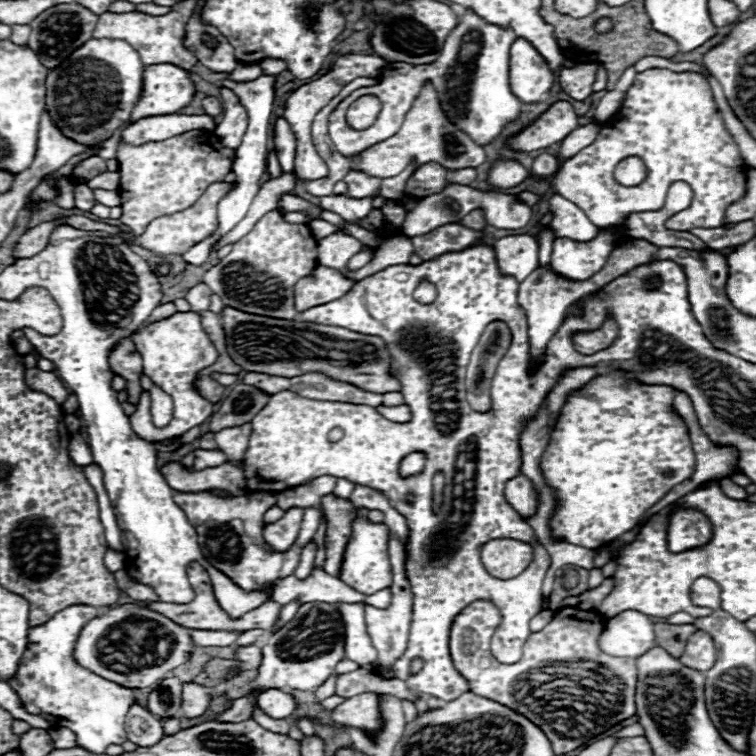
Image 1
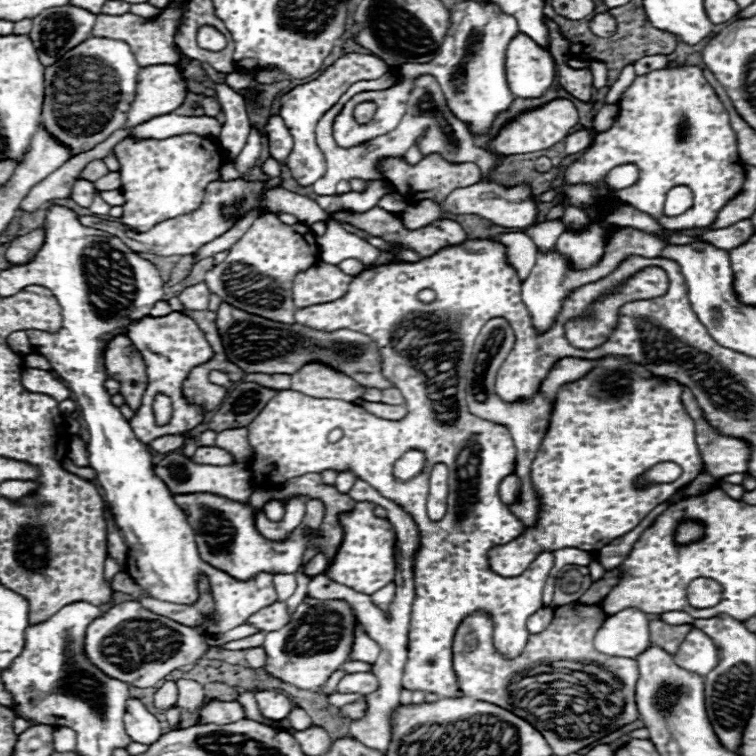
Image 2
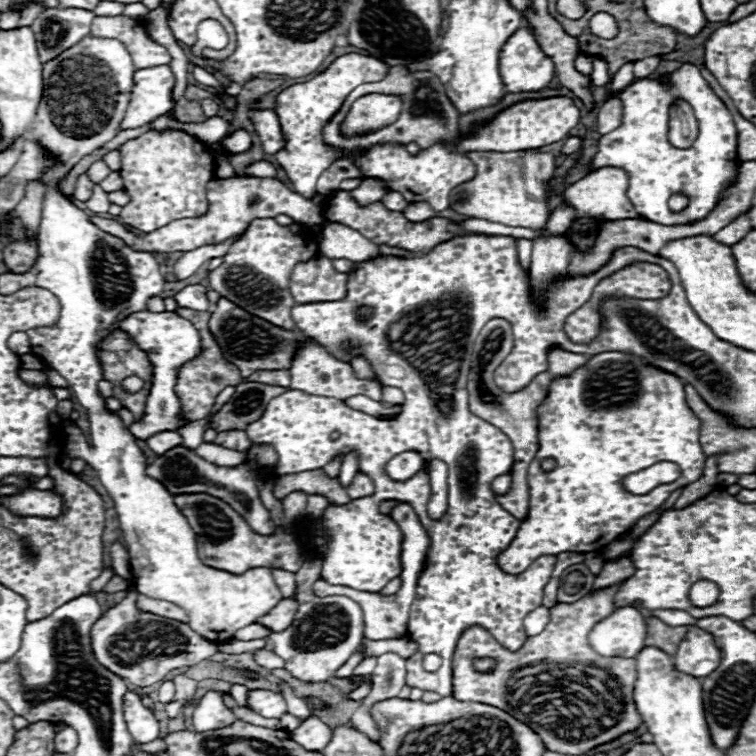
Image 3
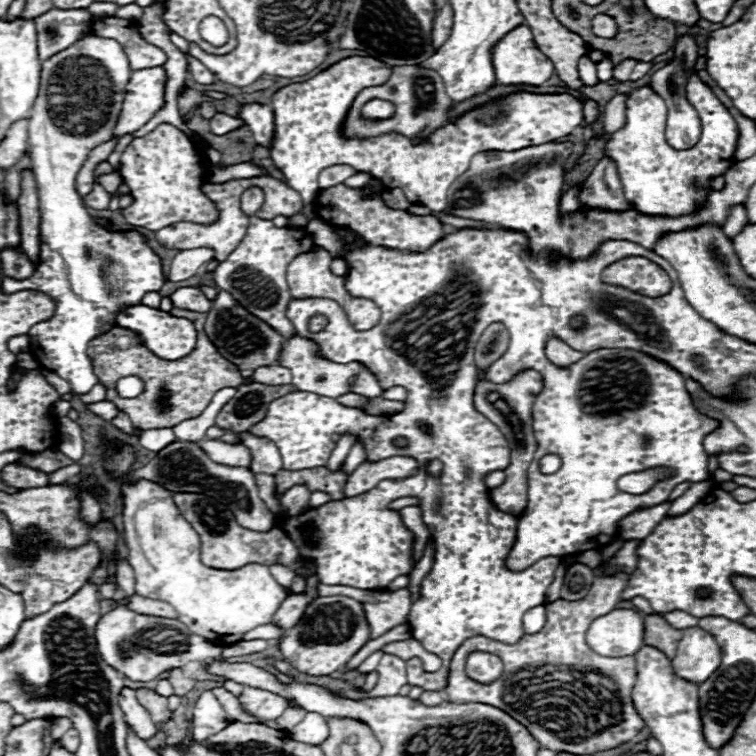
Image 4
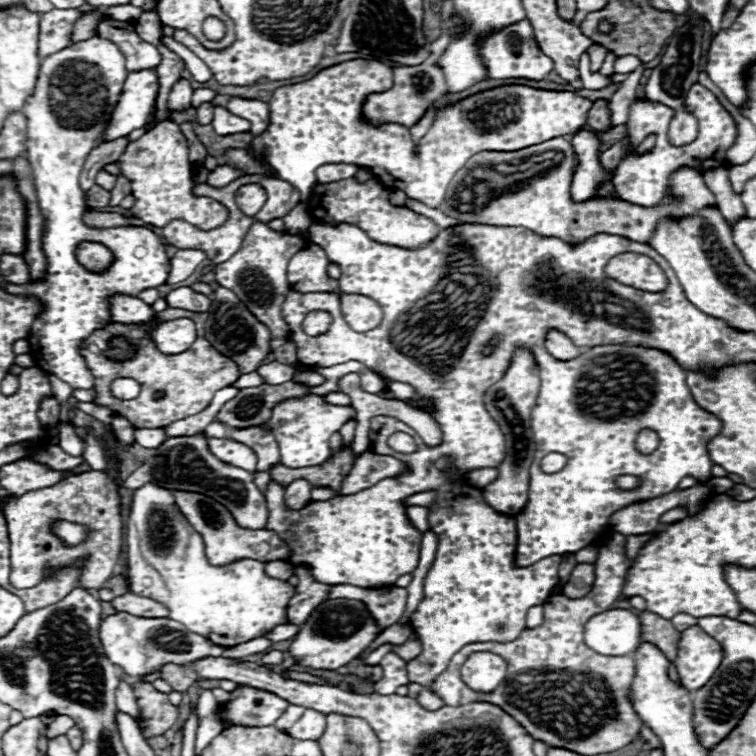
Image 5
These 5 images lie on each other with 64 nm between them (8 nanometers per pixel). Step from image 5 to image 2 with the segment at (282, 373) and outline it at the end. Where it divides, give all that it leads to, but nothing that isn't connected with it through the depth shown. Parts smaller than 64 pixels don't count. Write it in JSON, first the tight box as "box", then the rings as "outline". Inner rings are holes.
{"box":[244,374,290,390],"outline":[[[254,374],[254,376],[244,376],[246,382],[256,382],[262,384],[264,388],[274,388],[274,390],[288,390],[290,388],[290,376],[266,376],[266,374]]]}

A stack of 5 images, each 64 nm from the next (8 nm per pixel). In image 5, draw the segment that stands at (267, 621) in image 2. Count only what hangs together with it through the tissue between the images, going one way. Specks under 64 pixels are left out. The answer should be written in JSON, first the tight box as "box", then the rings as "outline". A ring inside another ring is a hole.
{"box":[286,568,328,626],"outline":[[[294,568],[294,574],[300,580],[300,586],[296,588],[294,596],[290,598],[290,604],[286,606],[286,616],[288,624],[300,626],[302,622],[308,620],[312,610],[328,598],[328,588],[326,584],[320,584],[314,580],[314,576],[306,568]]]}

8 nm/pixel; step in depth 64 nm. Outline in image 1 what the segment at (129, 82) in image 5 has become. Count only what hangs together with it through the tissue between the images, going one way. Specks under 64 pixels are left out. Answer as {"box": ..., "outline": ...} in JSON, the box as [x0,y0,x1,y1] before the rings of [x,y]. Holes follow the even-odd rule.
{"box":[132,64,196,120],"outline":[[[174,64],[146,66],[142,100],[136,104],[132,120],[176,114],[192,102],[194,94],[196,86],[186,70]]]}

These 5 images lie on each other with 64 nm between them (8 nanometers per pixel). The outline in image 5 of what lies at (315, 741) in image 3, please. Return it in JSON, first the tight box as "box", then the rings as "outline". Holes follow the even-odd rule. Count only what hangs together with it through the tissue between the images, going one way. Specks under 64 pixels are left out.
{"box":[290,710,326,740],"outline":[[[306,710],[304,716],[290,728],[290,736],[298,740],[318,740],[326,730],[326,716],[322,712]]]}

